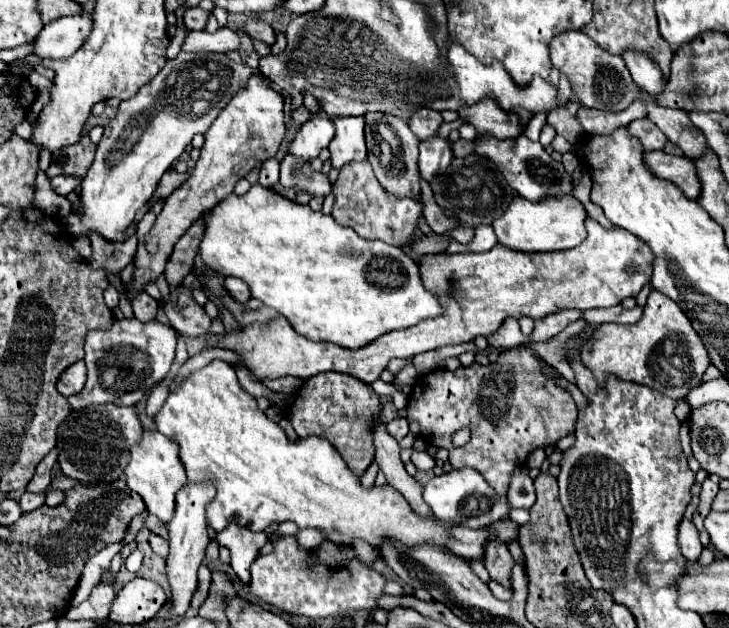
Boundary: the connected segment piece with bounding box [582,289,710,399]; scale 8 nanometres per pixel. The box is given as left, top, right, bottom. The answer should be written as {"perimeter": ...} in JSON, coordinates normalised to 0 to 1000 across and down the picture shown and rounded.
{"perimeter":[[[900,460],[892,463],[883,502],[870,518],[820,518],[812,540],[809,559],[798,562],[798,578],[815,594],[823,616],[831,613],[837,597],[886,613],[922,635],[938,635],[947,619],[960,613],[960,604],[974,581],[974,568],[963,549],[960,533],[949,524],[936,492]]]}

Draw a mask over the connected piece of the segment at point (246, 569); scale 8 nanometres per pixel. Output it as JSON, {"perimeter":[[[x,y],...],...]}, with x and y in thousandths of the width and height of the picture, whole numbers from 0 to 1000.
{"perimeter":[[[318,833],[296,852],[296,861],[316,874],[318,906],[335,928],[340,928],[343,925],[343,900],[357,884],[359,868],[368,861],[365,849],[346,849],[335,839],[326,839],[324,833]]]}

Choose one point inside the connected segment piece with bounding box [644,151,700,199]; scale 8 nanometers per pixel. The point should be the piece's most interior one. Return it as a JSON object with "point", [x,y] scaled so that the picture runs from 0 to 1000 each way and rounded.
{"point":[931,271]}

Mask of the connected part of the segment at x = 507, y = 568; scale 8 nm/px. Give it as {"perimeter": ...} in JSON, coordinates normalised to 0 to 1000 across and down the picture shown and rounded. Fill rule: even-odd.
{"perimeter":[[[678,861],[667,871],[667,887],[664,887],[664,903],[669,906],[672,919],[691,932],[694,938],[702,938],[700,932],[700,909],[702,909],[702,900],[705,900],[705,890],[700,884],[700,877],[694,874],[691,865],[686,861]]]}

